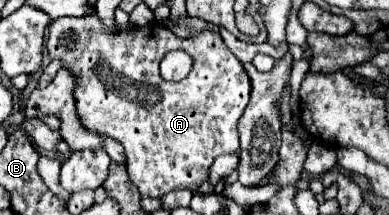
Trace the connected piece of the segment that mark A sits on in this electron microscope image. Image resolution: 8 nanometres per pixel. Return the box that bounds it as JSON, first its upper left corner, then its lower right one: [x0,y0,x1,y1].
[47,16,251,198]

